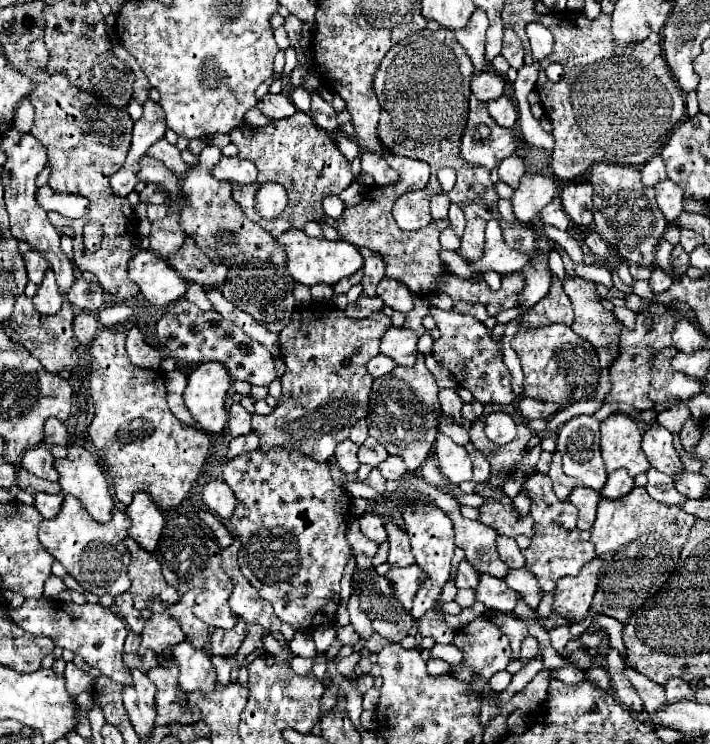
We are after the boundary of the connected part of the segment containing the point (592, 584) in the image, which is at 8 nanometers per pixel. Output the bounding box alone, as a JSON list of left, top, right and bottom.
[552,558,600,624]

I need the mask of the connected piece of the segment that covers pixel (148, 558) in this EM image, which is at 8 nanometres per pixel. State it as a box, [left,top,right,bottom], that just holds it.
[126,538,180,604]

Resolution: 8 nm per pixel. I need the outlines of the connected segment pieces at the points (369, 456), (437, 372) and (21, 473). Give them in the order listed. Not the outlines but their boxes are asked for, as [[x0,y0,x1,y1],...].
[[358,436,388,466],[425,354,457,389],[18,468,62,494]]

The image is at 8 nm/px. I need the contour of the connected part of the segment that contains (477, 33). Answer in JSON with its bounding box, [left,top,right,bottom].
[456,10,488,74]

